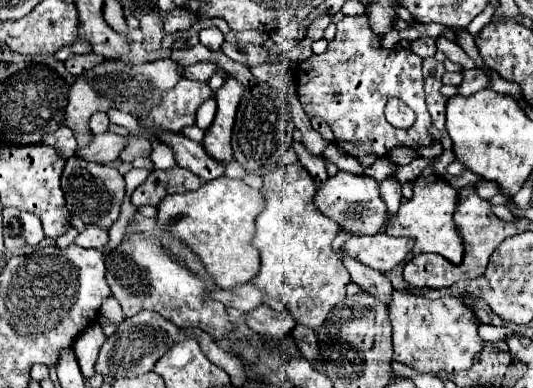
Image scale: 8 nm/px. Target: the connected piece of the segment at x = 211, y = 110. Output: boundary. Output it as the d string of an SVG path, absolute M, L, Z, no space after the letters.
M212 97L212 99L206 99L206 101L200 105L200 111L196 113L196 125L198 125L202 131L206 131L206 129L212 125L212 121L214 121L214 113L216 113L216 99Z

